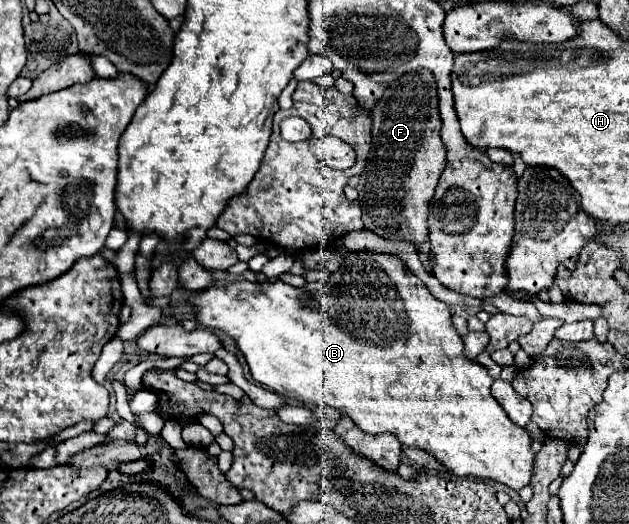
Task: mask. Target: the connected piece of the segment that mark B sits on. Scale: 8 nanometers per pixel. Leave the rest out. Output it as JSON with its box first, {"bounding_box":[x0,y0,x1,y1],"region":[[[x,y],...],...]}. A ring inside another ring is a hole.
{"bounding_box":[186,251,534,491],"region":[[[348,251],[348,255],[344,257],[344,263],[338,267],[338,271],[334,271],[330,275],[328,283],[306,283],[304,287],[290,287],[282,281],[276,281],[276,283],[232,281],[224,287],[212,285],[202,291],[190,293],[190,301],[186,305],[190,307],[190,311],[196,315],[196,321],[204,329],[222,331],[228,337],[232,337],[236,341],[238,349],[244,353],[254,381],[270,387],[272,391],[276,391],[284,397],[290,397],[290,399],[298,399],[304,405],[312,405],[312,407],[330,405],[330,407],[338,409],[342,415],[350,417],[362,431],[366,431],[370,435],[378,435],[378,433],[386,433],[386,431],[394,433],[402,445],[414,445],[414,447],[420,447],[420,449],[428,451],[430,455],[434,455],[440,463],[444,463],[448,467],[448,471],[452,475],[494,479],[494,481],[500,481],[516,491],[520,491],[524,485],[530,483],[532,461],[534,461],[534,453],[530,449],[530,445],[532,445],[530,435],[526,433],[526,429],[514,425],[508,419],[506,411],[490,395],[490,387],[492,387],[494,379],[488,375],[488,369],[484,365],[464,357],[462,337],[456,333],[456,329],[452,325],[452,313],[450,313],[448,305],[444,301],[436,299],[430,293],[430,289],[408,269],[408,265],[398,255],[376,253],[376,251]],[[336,315],[368,315],[368,319],[364,319],[364,323],[336,323]]]}

